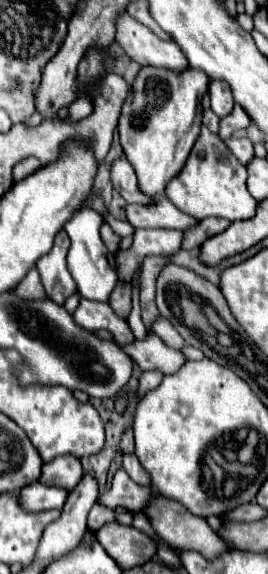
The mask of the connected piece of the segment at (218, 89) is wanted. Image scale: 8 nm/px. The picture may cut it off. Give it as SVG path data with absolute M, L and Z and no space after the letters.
M224 81L210 83L210 105L218 117L226 117L232 111L234 97L232 97L232 89L228 89L228 83Z

